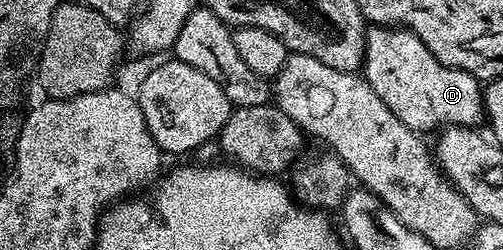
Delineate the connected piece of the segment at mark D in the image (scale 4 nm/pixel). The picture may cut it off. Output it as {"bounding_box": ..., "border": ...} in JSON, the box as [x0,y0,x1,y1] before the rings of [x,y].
{"bounding_box":[363,27,486,135],"border":[[[373,27],[365,34],[365,63],[363,66],[363,76],[366,81],[369,82],[369,86],[375,91],[375,95],[379,95],[379,99],[383,99],[383,103],[387,103],[387,107],[395,115],[395,119],[399,119],[407,127],[416,129],[418,133],[425,135],[428,134],[428,129],[432,131],[440,130],[442,127],[448,127],[451,125],[464,125],[466,127],[477,127],[486,120],[485,116],[485,99],[483,96],[482,82],[478,81],[476,77],[473,77],[467,71],[462,69],[452,69],[450,65],[441,65],[439,59],[435,59],[435,55],[431,55],[431,51],[427,51],[427,47],[421,42],[418,37],[407,29],[400,27]]]}

